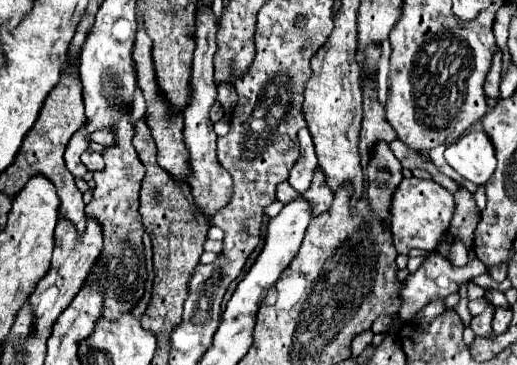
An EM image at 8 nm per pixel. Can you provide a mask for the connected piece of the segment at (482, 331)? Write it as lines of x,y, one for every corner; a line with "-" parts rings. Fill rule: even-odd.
489,305
481,315
471,319
471,329
475,331
477,337
493,337
493,329
491,329
493,313
495,313
495,305

